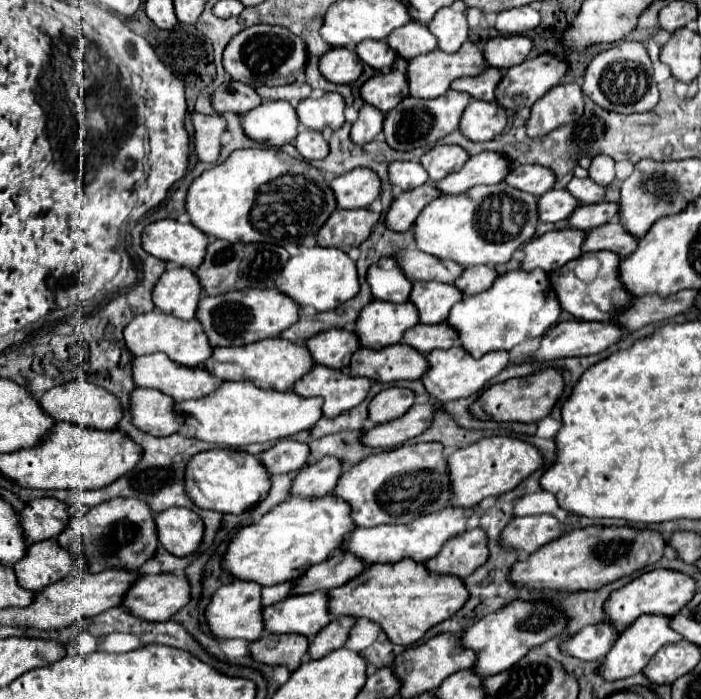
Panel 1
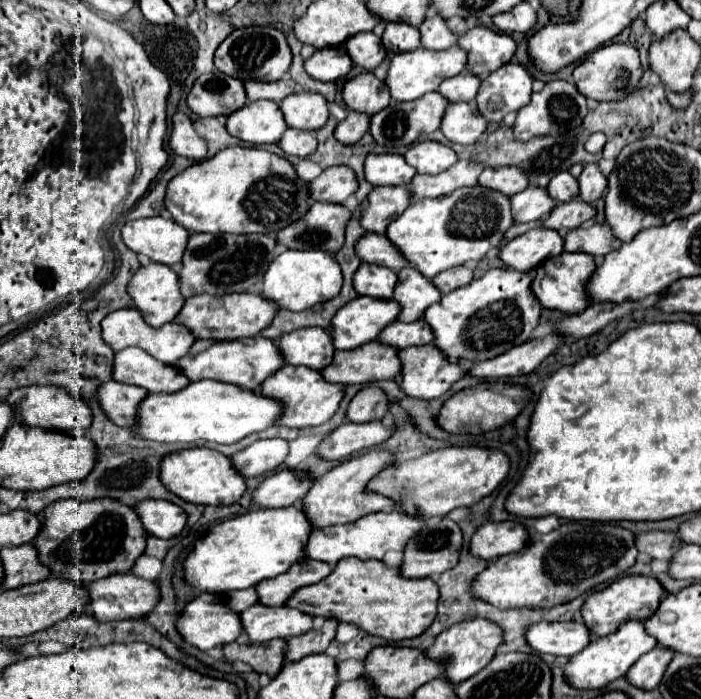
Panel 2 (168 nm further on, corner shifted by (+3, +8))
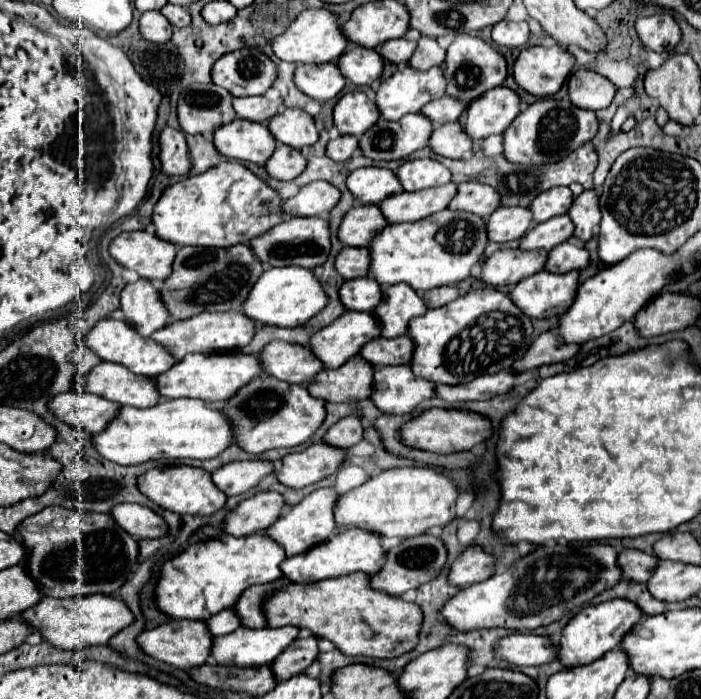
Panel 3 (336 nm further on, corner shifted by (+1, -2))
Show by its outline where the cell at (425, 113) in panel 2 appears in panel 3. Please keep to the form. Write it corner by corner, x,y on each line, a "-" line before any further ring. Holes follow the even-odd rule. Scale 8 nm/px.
406,114
398,122
378,120
362,138
360,150
372,160
398,160
422,150
434,126
424,114

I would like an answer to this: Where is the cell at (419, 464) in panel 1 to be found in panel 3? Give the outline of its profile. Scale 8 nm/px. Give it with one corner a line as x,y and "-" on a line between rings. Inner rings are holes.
334,486
318,488
310,496
306,496
300,504
292,506
282,518
278,518
266,532
270,538
274,538
278,544
284,546
286,556
296,556
300,552
310,550
314,544
320,544
328,540
336,532
336,520
334,520
334,506
340,498
340,492

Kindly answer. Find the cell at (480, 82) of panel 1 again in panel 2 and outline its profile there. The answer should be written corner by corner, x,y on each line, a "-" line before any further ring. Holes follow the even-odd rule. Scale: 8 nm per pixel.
462,72
454,76
452,80
444,80
440,84
438,92
452,104
452,102
472,102
476,98
476,88
480,86
480,80
476,76
468,76
468,72

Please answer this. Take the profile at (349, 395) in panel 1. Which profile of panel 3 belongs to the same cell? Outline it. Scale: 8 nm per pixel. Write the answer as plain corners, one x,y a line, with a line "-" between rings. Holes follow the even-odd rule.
266,374
246,384
222,410
234,424
236,444
250,454
260,454
270,448
298,446
312,438
326,418
326,402
310,396
306,386
282,382

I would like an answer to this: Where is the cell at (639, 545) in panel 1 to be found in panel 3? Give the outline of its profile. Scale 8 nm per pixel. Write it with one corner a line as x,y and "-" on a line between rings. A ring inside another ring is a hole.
556,542
538,546
528,556
516,560
506,572
484,582
462,588
442,608
444,620
458,630
508,628
516,632
534,630
558,622
564,614
580,610
592,598
622,580
618,570
618,550
608,544

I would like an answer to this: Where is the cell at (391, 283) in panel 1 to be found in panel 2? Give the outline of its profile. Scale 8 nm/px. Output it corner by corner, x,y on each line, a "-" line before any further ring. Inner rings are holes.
360,264
360,268
354,272
352,284
358,296
390,300
392,288
396,286
396,272
378,264

